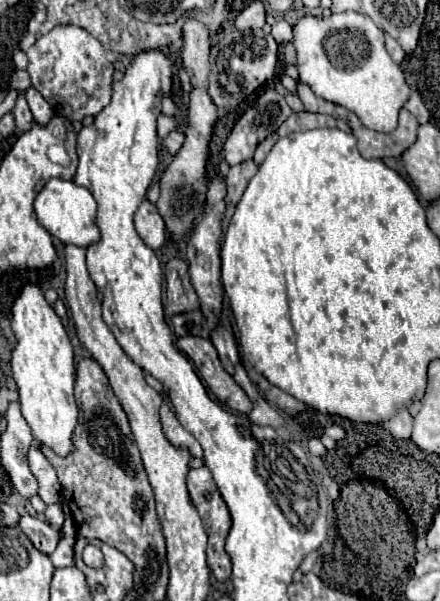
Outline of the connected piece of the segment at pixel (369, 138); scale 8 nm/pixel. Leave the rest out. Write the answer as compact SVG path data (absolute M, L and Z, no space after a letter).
M401 108L401 120L397 128L387 134L365 128L355 116L357 148L365 158L387 158L387 156L399 158L417 140L417 126L419 122L405 108Z

